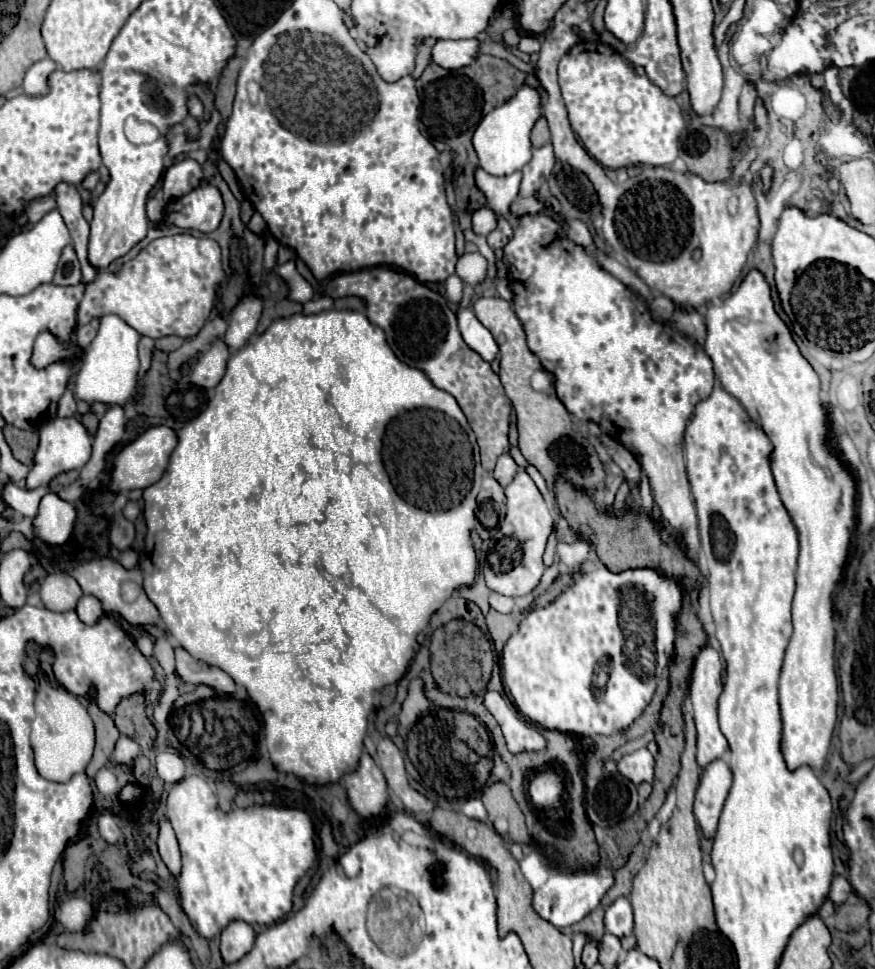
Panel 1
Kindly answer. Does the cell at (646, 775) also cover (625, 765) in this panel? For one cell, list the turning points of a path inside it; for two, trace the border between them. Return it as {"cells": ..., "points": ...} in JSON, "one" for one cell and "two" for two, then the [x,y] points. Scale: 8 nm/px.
{"cells":"one","points":[[634,773]]}

